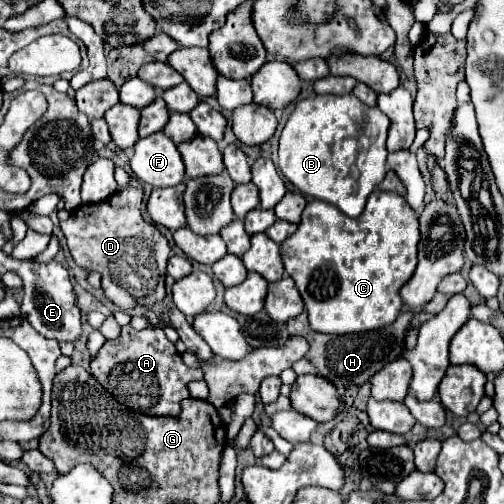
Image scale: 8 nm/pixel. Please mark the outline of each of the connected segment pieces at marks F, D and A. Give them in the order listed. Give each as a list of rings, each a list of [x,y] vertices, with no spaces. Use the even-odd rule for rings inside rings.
[[[162,132],[136,142],[130,168],[136,178],[153,188],[168,188],[184,182],[182,156],[176,150],[176,144]]]
[[[128,186],[100,204],[86,204],[76,208],[74,212],[70,212],[70,218],[66,222],[60,222],[74,262],[78,266],[88,266],[90,270],[96,270],[102,276],[102,290],[120,308],[134,308],[138,304],[154,306],[156,302],[162,302],[166,296],[164,278],[170,246],[164,234],[142,218],[142,196],[144,192],[140,188]]]
[[[124,326],[122,334],[106,340],[98,356],[92,360],[92,376],[124,406],[148,416],[178,416],[180,400],[188,398],[188,384],[202,380],[200,368],[188,368],[176,346],[166,338],[164,330],[154,326],[150,330],[134,330]]]

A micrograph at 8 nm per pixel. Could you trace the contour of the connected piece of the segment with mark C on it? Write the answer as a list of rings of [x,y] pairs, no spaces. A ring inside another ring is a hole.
[[[376,188],[358,218],[348,218],[328,202],[312,200],[298,230],[280,246],[284,268],[300,288],[310,328],[338,336],[392,324],[402,310],[400,288],[416,270],[418,238],[416,212],[394,192]]]

